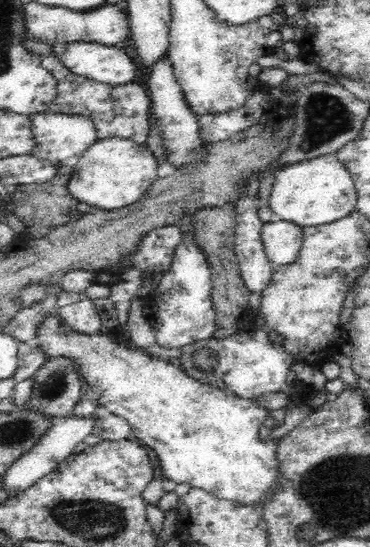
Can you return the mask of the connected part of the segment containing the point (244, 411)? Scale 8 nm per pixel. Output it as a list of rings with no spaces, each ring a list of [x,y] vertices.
[[[55,311],[41,319],[35,333],[35,341],[45,361],[69,359],[77,369],[84,394],[102,406],[104,413],[124,419],[130,425],[133,437],[156,451],[162,466],[162,479],[177,484],[188,483],[210,492],[214,497],[243,504],[262,500],[263,493],[273,486],[275,477],[278,477],[275,445],[280,439],[274,440],[265,433],[263,423],[270,413],[255,400],[232,395],[217,384],[199,382],[178,366],[153,357],[140,348],[130,347],[128,343],[115,339],[113,334],[110,336],[104,331],[93,334],[78,332]]]

